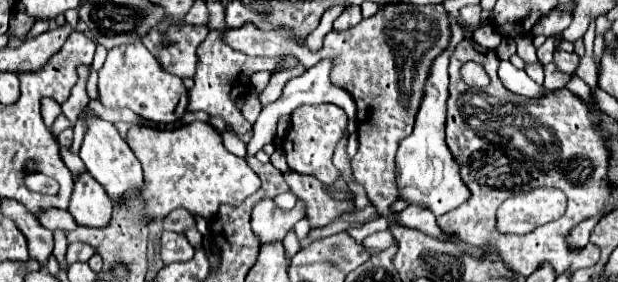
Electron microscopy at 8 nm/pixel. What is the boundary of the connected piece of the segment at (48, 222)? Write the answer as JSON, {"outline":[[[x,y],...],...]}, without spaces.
{"outline":[[[48,209],[48,211],[44,211],[42,215],[40,215],[40,219],[38,219],[46,229],[50,229],[50,231],[56,231],[56,229],[60,229],[60,231],[64,231],[64,233],[68,233],[68,231],[72,231],[76,225],[74,225],[74,219],[68,215],[68,211],[62,211],[62,209]]]}

